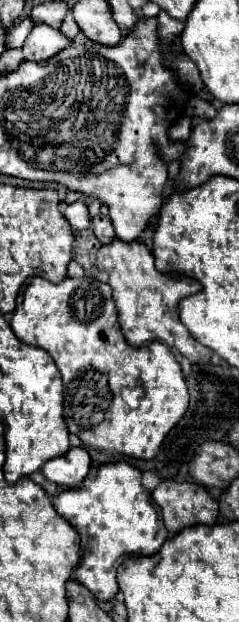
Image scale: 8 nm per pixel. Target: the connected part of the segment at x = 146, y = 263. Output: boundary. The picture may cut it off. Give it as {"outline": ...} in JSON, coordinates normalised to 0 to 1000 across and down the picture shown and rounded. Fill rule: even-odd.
{"outline":[[[502,384],[435,394],[410,404],[402,426],[418,436],[460,442],[460,461],[477,468],[477,487],[502,503],[502,526],[527,548],[552,558],[586,558],[628,548],[678,548],[711,561],[770,571],[803,587],[854,593],[879,580],[879,561],[845,558],[795,532],[745,513],[745,490],[770,477],[820,474],[845,458],[812,449],[736,449],[720,442],[661,439],[644,429],[644,413],[586,387],[519,391]]]}

